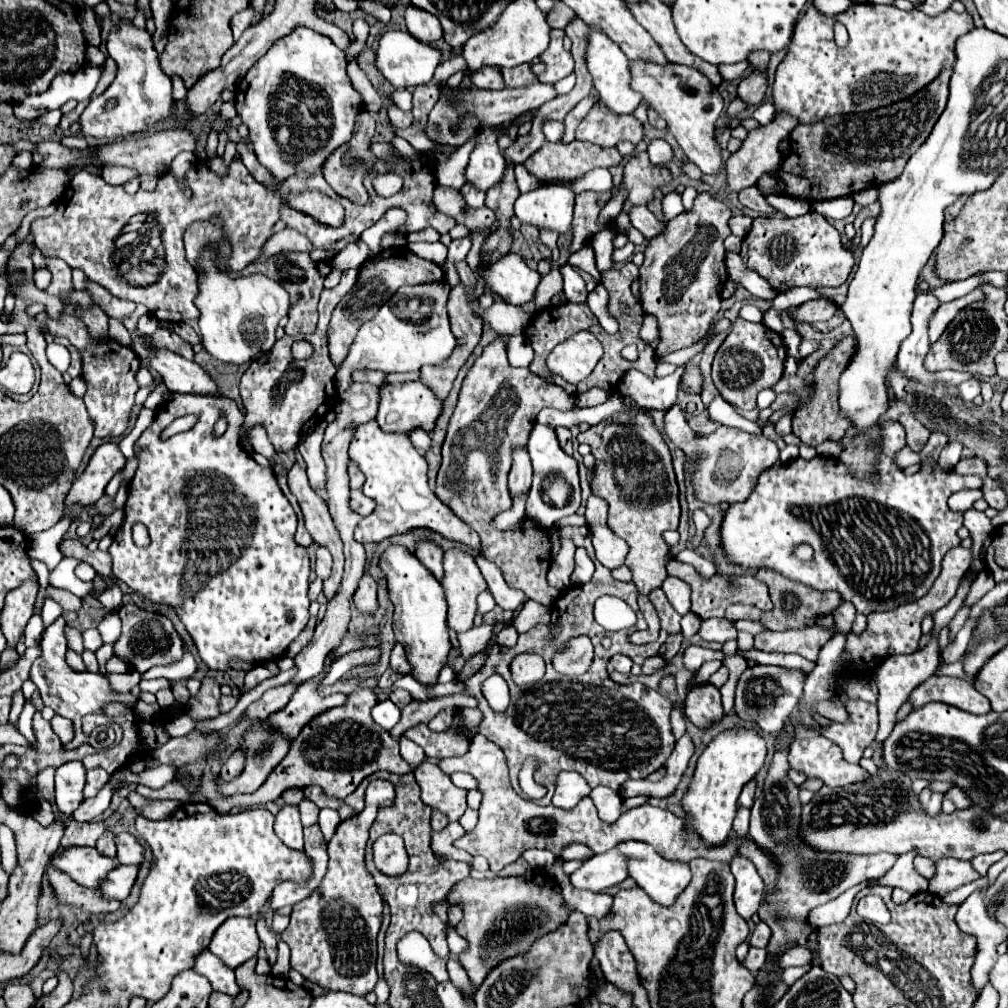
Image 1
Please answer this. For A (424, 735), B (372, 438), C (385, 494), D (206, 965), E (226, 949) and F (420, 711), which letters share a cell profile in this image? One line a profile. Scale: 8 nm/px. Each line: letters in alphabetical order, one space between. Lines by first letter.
A
B C
D
E
F

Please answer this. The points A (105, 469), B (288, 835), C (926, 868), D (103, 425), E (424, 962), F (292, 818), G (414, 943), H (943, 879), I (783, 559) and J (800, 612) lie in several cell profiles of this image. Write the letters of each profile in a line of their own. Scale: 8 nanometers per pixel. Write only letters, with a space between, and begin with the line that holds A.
A
B F
C
D
E G
H
I
J

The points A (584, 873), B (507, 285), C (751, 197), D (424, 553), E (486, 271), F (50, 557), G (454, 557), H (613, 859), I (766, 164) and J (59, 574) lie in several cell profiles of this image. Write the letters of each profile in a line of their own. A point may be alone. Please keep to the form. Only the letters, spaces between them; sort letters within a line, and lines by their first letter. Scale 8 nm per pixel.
A H
B E
C
D
F
G
I
J

